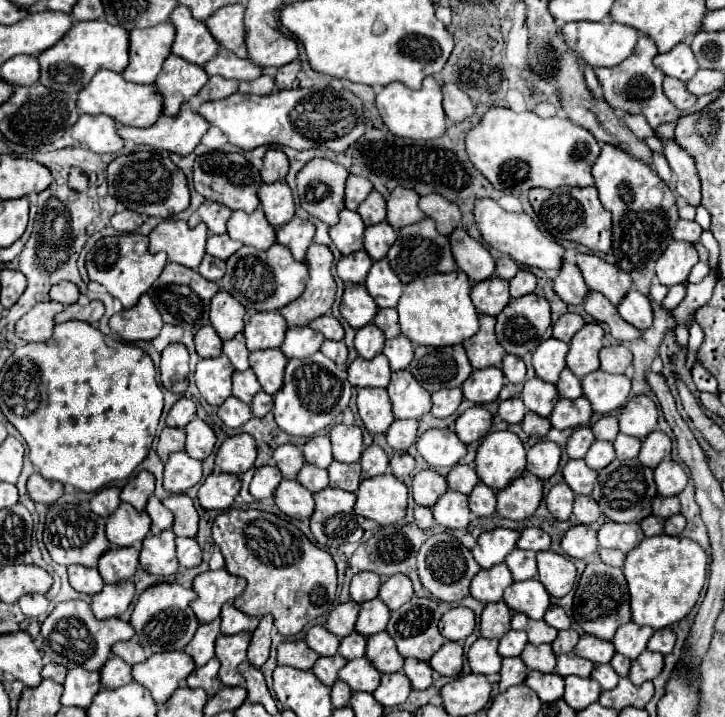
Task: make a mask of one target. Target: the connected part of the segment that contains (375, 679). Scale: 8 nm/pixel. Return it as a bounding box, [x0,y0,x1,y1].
[338,658,380,692]

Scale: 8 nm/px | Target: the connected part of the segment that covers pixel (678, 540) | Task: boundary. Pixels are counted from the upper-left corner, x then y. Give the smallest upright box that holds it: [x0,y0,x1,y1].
[622,534,706,630]

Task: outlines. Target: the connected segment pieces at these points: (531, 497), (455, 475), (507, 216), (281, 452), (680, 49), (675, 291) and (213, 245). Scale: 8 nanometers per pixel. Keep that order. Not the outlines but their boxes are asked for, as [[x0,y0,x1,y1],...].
[[496,472,542,521],[446,464,478,494],[474,198,564,270],[274,444,304,480],[654,42,698,80],[662,284,686,310],[206,234,240,260]]

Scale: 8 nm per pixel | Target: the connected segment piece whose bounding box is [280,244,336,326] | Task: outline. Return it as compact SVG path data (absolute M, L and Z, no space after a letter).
M310 244L304 260L310 270L306 290L298 300L280 310L280 314L288 320L288 326L306 326L314 318L330 312L336 296L336 282L330 272L332 260L334 256L326 246Z

